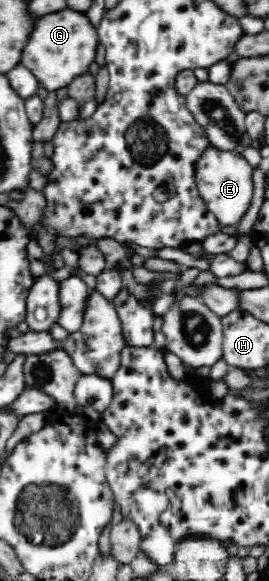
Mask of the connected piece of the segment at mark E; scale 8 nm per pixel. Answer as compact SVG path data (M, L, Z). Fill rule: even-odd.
M211 144L202 151L194 163L194 179L207 209L212 212L223 226L238 225L250 207L253 194L253 167L245 158L228 150L224 151Z

